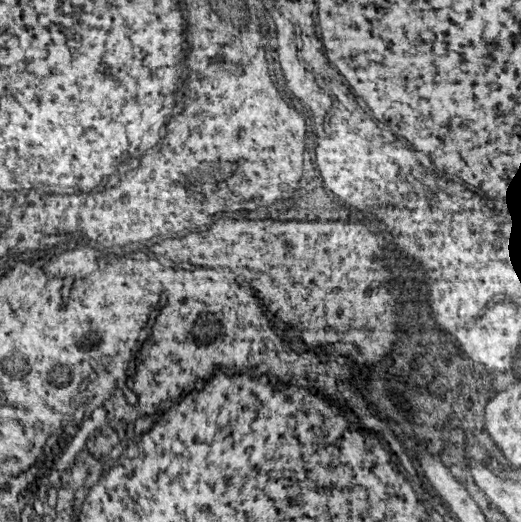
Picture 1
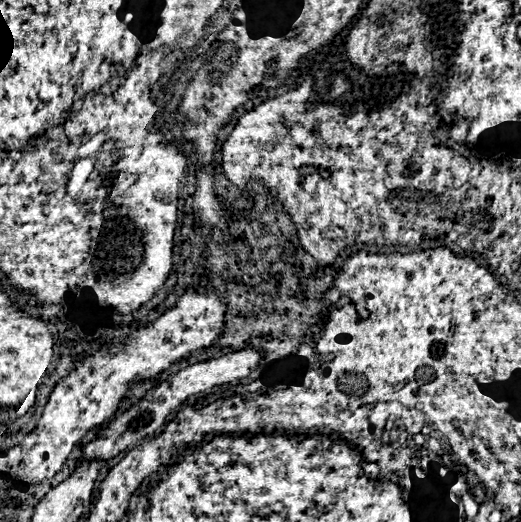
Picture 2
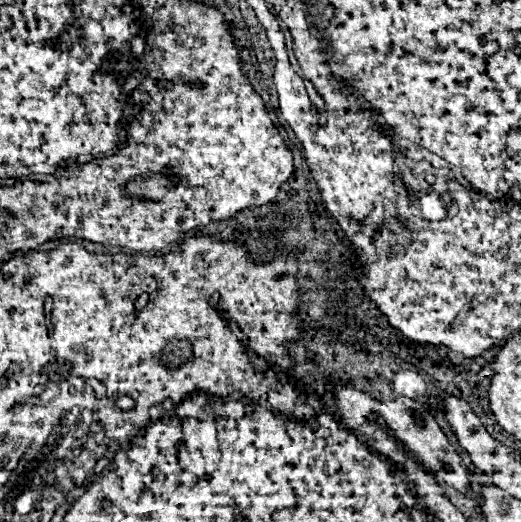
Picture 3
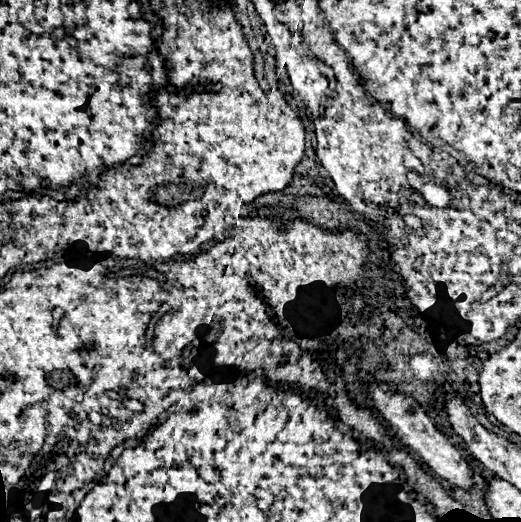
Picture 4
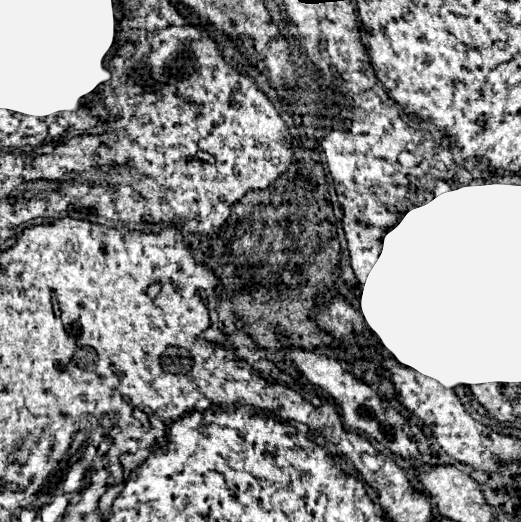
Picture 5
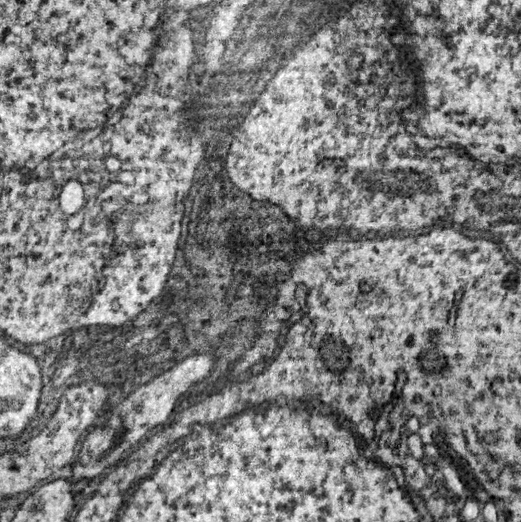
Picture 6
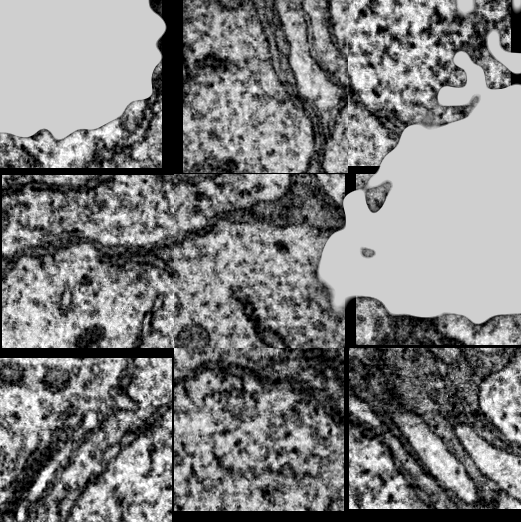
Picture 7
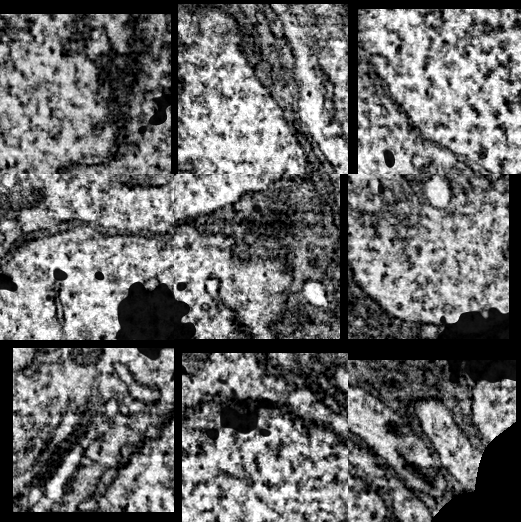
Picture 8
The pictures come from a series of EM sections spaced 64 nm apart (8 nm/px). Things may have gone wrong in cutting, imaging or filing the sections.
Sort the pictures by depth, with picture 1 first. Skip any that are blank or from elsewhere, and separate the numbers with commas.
1, 7, 4, 3, 8, 6, 5, 2

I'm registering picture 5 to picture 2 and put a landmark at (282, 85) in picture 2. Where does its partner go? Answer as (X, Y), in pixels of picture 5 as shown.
(231, 67)

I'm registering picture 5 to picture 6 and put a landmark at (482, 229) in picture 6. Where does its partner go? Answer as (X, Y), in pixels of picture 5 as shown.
(37, 218)

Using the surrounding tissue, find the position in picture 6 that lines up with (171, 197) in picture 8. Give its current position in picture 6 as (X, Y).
(347, 204)

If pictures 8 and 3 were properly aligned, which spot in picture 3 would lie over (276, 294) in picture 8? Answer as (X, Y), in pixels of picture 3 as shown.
(272, 308)

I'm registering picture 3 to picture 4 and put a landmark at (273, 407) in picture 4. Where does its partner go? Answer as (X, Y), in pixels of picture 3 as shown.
(259, 422)

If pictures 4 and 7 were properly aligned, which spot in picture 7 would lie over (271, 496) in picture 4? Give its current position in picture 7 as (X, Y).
(276, 489)

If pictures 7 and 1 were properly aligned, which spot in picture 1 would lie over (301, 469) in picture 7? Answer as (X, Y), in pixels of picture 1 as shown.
(316, 478)

